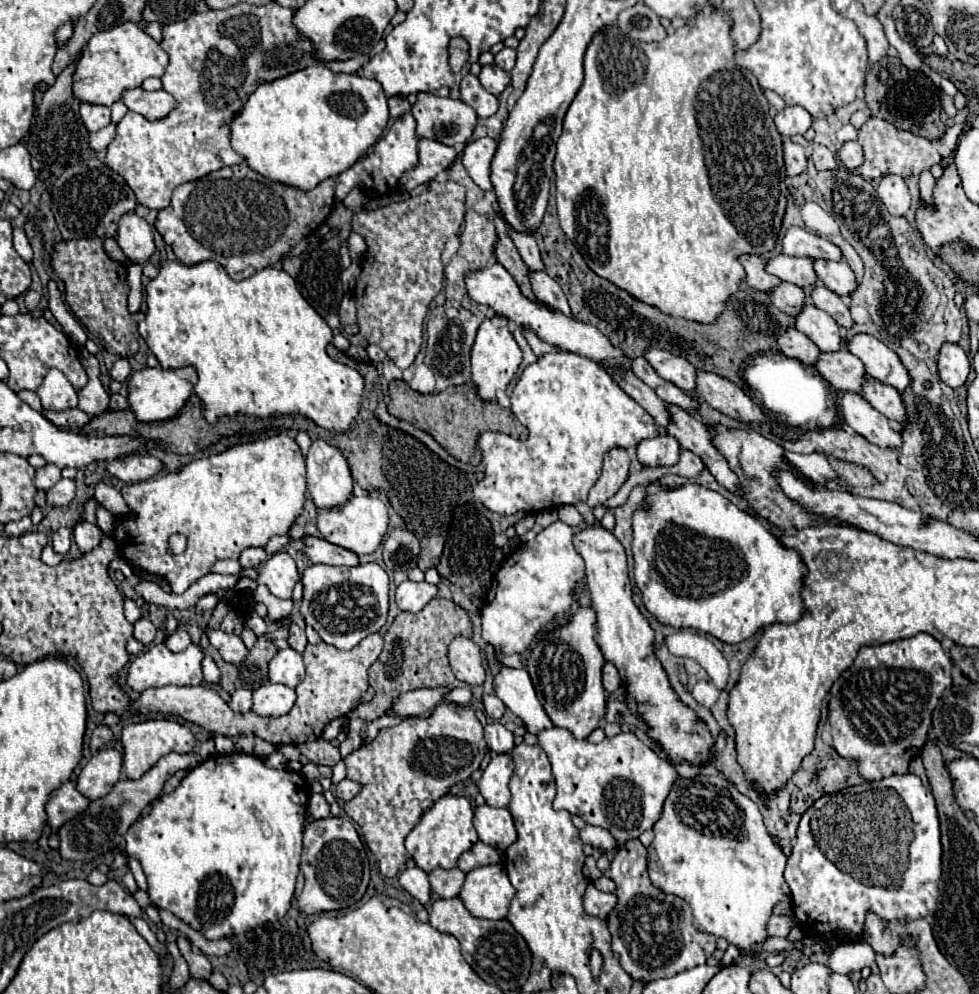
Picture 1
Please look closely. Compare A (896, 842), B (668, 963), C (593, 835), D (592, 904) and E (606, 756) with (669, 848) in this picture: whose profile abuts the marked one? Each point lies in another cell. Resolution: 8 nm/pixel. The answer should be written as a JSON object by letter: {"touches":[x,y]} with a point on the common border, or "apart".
{"A":{"touches":[785,880]},"B":{"touches":[675,896]},"C":"apart","D":"apart","E":{"touches":[663,801]}}

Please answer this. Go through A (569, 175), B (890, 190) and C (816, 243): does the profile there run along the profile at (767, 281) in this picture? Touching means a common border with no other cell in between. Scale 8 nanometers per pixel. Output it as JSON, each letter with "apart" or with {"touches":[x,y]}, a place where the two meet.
{"A":{"touches":[742,264]},"B":"apart","C":"apart"}

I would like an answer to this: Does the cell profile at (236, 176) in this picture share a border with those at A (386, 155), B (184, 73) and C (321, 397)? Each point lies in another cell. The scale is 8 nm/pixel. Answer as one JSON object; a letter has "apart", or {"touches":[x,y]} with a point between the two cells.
{"A":{"touches":[334,189]},"B":{"touches":[199,178]},"C":{"touches":[224,268]}}

